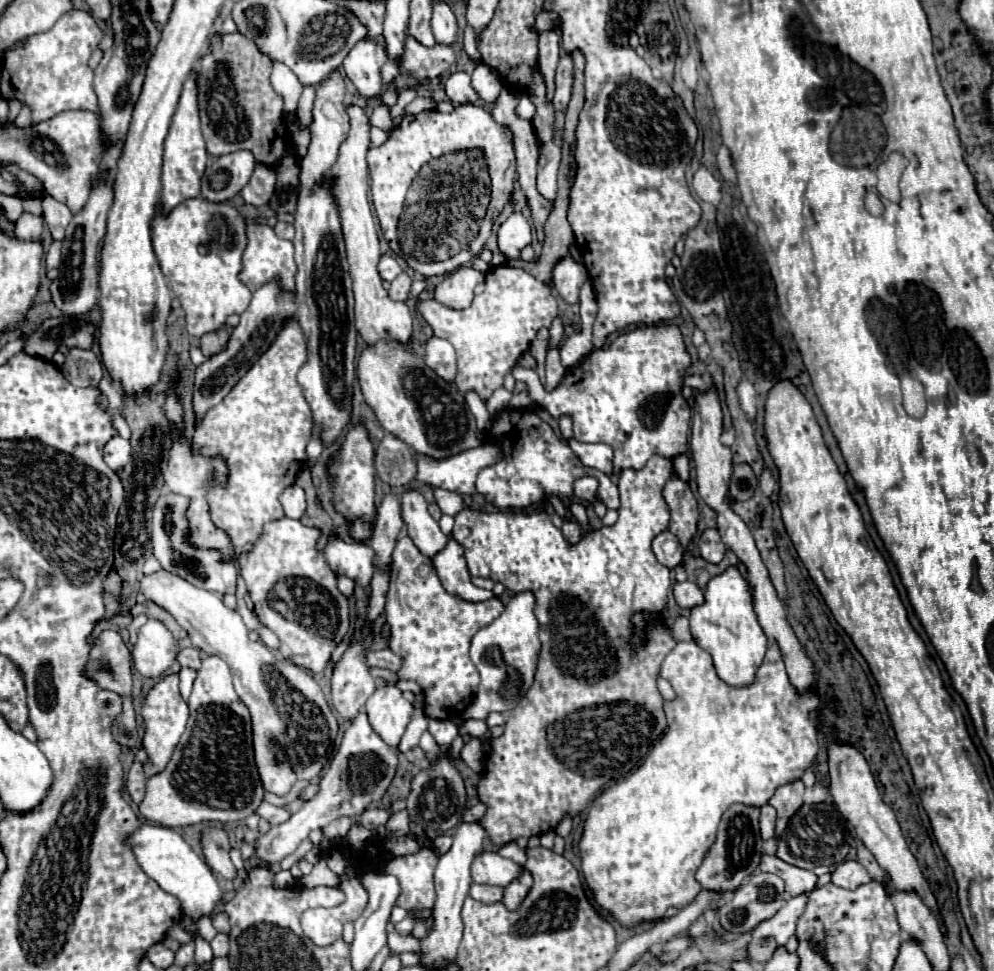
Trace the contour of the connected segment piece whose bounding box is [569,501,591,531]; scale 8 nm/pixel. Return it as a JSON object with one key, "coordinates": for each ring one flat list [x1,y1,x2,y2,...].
{"coordinates":[[571,502,569,510,574,518,580,523,580,525,583,525,583,529,585,529,585,531,587,531,587,529,591,529,591,526,588,522,586,509,579,502]]}

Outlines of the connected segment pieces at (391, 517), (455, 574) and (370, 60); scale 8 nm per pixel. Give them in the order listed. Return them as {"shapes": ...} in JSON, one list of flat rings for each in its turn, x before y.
{"shapes":[[[389,493,383,497,381,505,377,507,377,521,373,527,371,541,369,541,369,545,375,549,377,565,391,563,391,553,393,553,395,539,397,539,397,533,401,527,403,527,401,501,397,495]],[[451,537,449,545,433,557,433,565,447,593,461,597,463,601,485,601,493,593,479,589,471,583,471,575,467,571,467,563,463,557,463,547]],[[367,35,363,37,345,57,343,65,345,75,353,81,357,91,371,99,375,93,381,91,381,77,379,77,379,61,377,61,377,43]]]}

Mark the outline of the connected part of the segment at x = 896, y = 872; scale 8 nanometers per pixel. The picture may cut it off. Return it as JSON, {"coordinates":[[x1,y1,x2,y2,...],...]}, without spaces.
{"coordinates":[[831,737,827,755,829,755,829,759,827,759,829,761,829,791,833,795,837,809,841,811,841,815,855,827,857,837,865,843,865,847,875,855,877,863,883,867,883,871,891,877,893,887,903,889,903,891,911,891,911,889,917,891,925,899,925,903,933,909,933,913,937,913,935,897,933,897,927,881,923,879,915,857,909,851,909,847,901,835,895,813,891,811,889,805,883,803,865,757,851,743,841,743,837,737]]}

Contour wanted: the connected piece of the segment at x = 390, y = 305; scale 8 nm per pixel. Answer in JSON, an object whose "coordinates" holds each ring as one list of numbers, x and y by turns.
{"coordinates":[[347,107,351,117,351,129,347,141,341,145,339,157,335,167,331,169,333,175,333,189,339,203,343,237,347,247,347,259,353,279,353,293,355,293,355,327,367,345,375,345,377,341,397,341,409,343,411,339,411,325,413,317,405,303,397,303,389,299,389,293,383,289,383,279,377,271,377,261,381,257,377,227,373,221,373,213,369,207,369,171,367,171,367,151,369,151,369,119,361,107]]}

